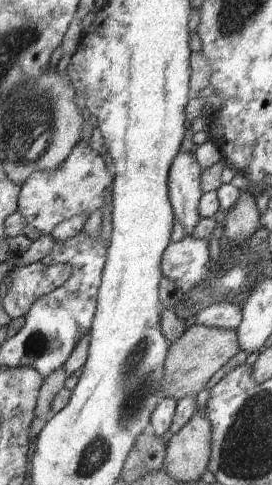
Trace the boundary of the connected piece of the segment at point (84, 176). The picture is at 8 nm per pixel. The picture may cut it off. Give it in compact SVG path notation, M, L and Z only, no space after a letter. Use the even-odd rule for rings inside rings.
M79 140L59 167L37 170L20 186L18 212L42 234L52 235L57 224L72 217L86 215L88 218L97 210L103 213L105 205L112 203L113 176L90 144L88 140Z

